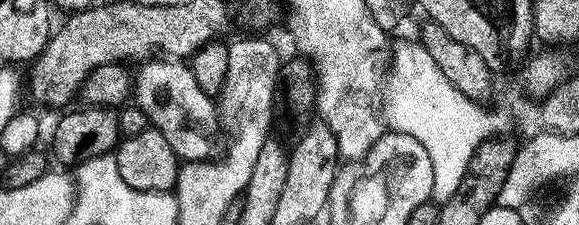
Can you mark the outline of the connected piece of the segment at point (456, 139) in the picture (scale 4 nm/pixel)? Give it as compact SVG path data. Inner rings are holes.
M406 41L403 45L396 44L392 49L392 56L388 62L388 88L385 90L384 117L389 128L395 133L407 133L412 139L420 139L424 143L424 151L428 151L428 159L432 159L432 198L441 203L456 193L458 182L463 177L466 165L474 151L480 147L482 141L491 136L492 131L482 122L483 106L470 97L463 97L444 79L444 71L436 67L432 55L421 43L414 45Z

